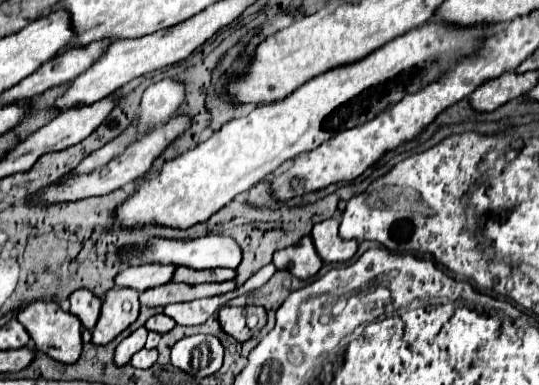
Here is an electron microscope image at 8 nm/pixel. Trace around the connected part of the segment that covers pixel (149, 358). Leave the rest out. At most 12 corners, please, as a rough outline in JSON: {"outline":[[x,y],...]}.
{"outline":[[140,349],[130,363],[138,369],[148,369],[156,363],[156,349]]}

